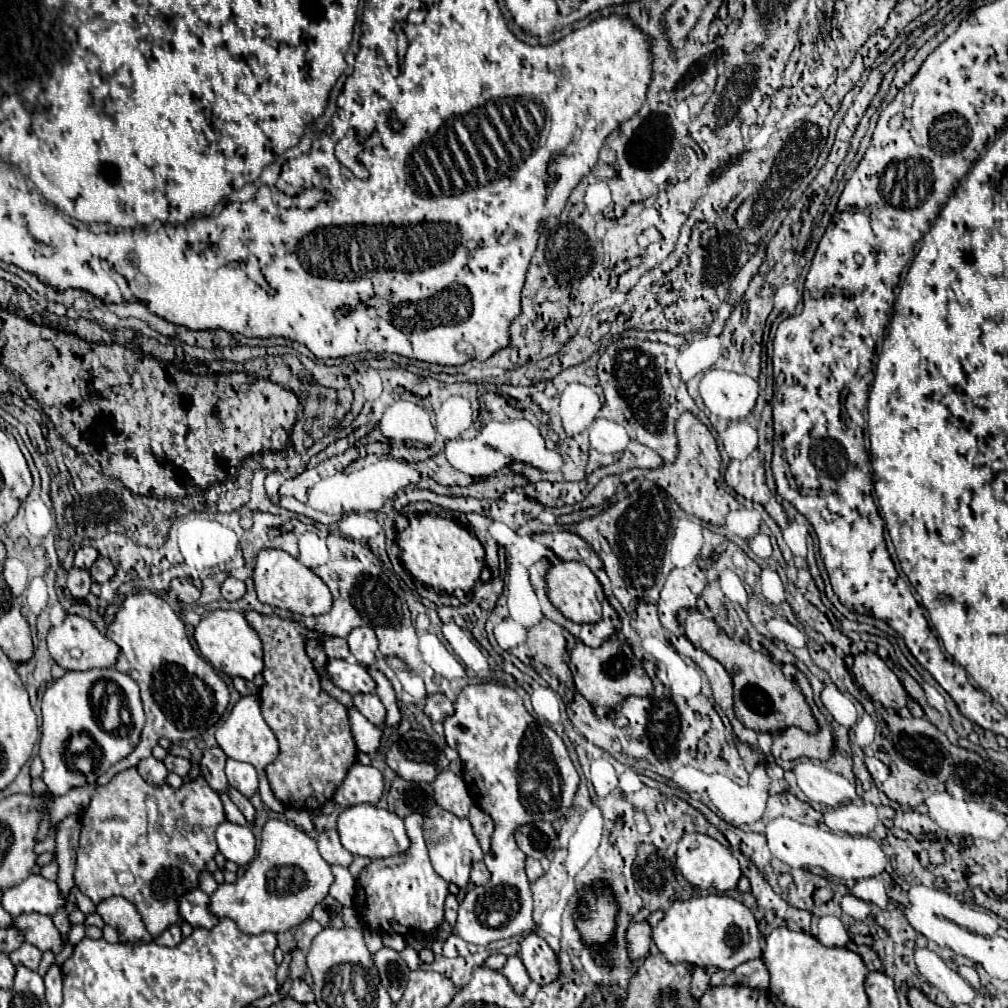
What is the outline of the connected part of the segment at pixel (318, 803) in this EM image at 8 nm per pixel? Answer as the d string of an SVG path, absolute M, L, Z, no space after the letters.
M247 612L247 622L259 634L265 652L265 684L259 690L261 712L279 740L279 756L265 768L275 798L285 806L317 812L333 798L349 766L357 760L347 708L331 698L319 684L319 674L305 652L307 640L323 642L327 636L305 628L293 618Z

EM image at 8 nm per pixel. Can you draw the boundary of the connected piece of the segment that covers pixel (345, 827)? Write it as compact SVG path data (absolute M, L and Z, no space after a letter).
M357 804L357 806L345 808L337 818L337 832L343 848L357 856L387 858L397 852L405 852L409 848L409 838L405 834L403 820L393 812L381 810L371 804Z

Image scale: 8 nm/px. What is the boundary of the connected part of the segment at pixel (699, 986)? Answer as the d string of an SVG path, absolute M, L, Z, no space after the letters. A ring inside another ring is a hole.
M701 966L693 968L691 988L693 988L693 996L695 996L695 998L701 998L703 992L709 988L709 978L711 978L711 974L709 974L705 968L701 968Z

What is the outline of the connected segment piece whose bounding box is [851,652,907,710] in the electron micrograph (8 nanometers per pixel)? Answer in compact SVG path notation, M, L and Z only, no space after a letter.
M875 652L857 654L851 672L855 676L855 682L871 696L871 700L893 710L905 706L907 690Z

